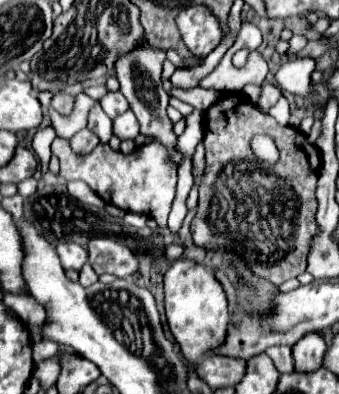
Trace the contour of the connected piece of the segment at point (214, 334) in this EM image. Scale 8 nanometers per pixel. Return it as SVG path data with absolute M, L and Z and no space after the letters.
M176 260L170 266L164 274L164 292L170 332L178 342L182 356L192 364L192 368L196 368L202 356L210 354L210 350L216 350L226 340L230 324L226 292L211 271L192 260Z

